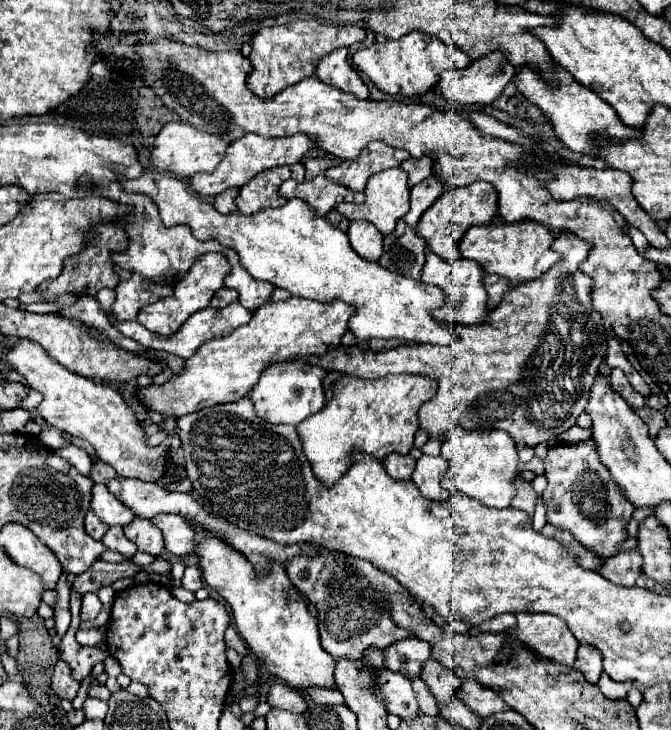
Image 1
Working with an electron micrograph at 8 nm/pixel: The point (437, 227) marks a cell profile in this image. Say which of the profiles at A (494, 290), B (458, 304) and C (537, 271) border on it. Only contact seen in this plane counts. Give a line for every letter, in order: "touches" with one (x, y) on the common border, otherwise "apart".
A: apart
B: touches (442, 257)
C: touches (464, 234)

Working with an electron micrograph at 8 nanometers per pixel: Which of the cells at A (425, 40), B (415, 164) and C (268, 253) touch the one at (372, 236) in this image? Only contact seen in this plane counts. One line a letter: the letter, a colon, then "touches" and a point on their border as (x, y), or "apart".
A: apart
B: apart
C: touches (356, 251)

